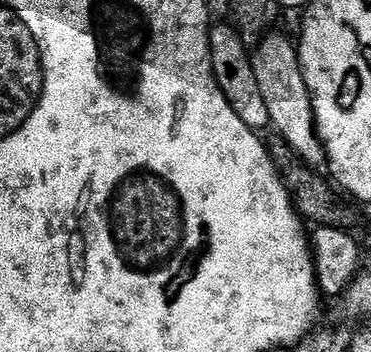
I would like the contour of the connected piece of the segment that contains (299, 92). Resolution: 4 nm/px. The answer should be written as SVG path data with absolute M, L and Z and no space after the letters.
M278 31L271 32L259 40L252 53L250 63L261 108L266 108L270 121L274 124L273 132L283 137L292 151L311 167L321 166L326 159L326 151L322 140L318 138L318 129L314 126L314 108L308 91L308 83L304 79L302 58L297 44L294 45Z

